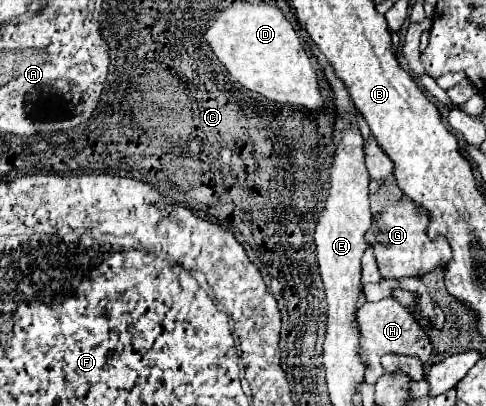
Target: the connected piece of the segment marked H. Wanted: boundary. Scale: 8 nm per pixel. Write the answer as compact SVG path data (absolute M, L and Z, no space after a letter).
M386 297L376 303L364 303L356 313L356 321L360 331L360 357L366 365L366 375L364 375L366 383L376 383L376 379L384 375L380 359L386 353L398 353L398 355L424 353L421 357L425 356L425 362L430 362L432 348L428 333L416 319L412 319L410 311L404 309L396 299Z

